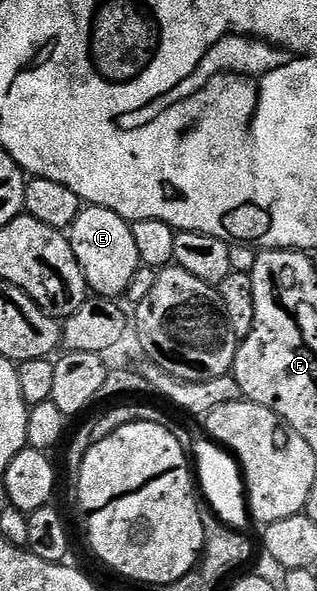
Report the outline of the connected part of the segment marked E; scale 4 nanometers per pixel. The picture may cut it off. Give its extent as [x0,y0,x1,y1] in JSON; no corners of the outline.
[69,205,141,299]

